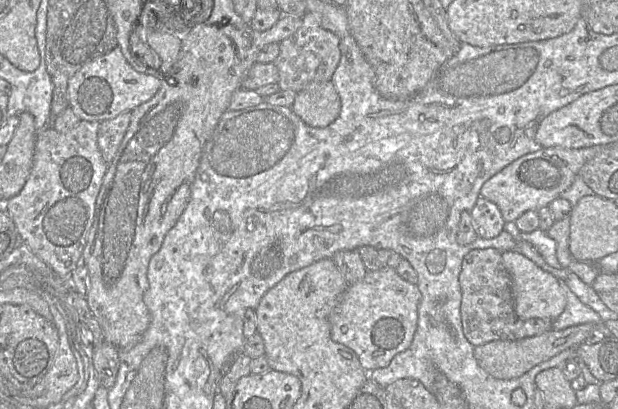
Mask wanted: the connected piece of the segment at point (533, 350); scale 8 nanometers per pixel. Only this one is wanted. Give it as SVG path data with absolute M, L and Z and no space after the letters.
M584 323L563 330L548 330L540 335L520 340L493 340L474 347L474 356L481 368L498 379L520 377L534 366L556 356L560 352L583 343L591 331L597 327L593 323Z

